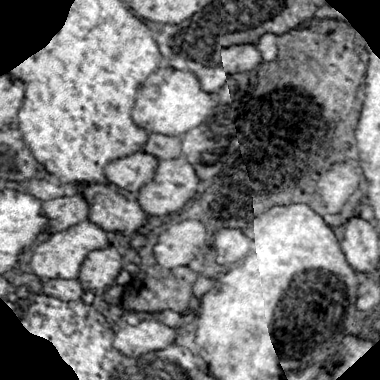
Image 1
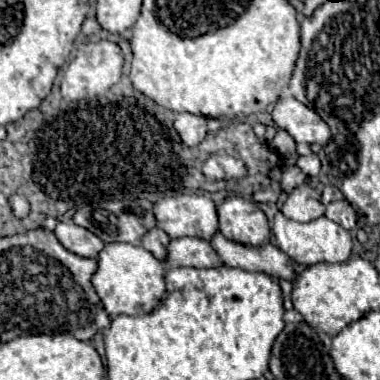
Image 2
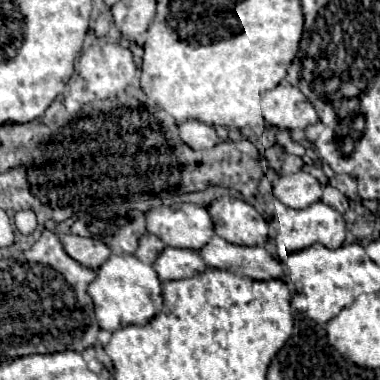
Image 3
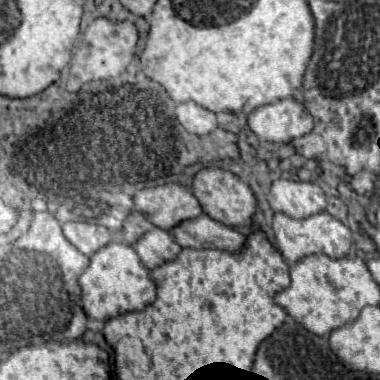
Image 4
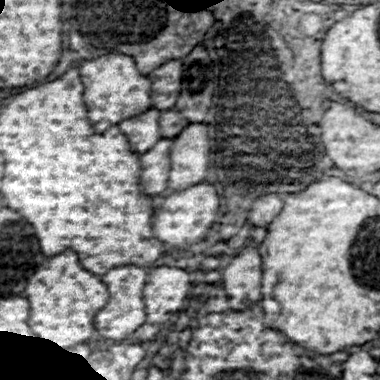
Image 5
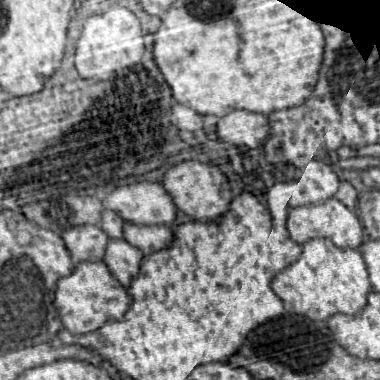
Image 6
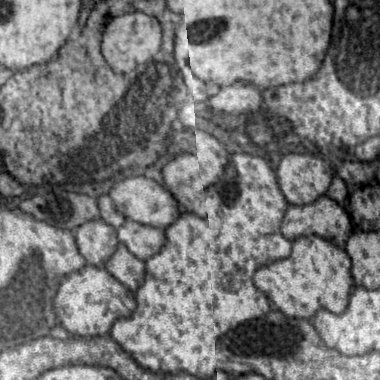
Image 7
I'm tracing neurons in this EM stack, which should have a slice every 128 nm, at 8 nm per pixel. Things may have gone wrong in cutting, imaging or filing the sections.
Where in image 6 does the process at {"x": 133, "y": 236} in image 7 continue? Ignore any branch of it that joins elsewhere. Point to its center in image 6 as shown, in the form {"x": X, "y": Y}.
{"x": 148, "y": 239}

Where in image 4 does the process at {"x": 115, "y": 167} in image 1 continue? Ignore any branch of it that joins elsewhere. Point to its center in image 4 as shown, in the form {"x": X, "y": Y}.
{"x": 158, "y": 248}

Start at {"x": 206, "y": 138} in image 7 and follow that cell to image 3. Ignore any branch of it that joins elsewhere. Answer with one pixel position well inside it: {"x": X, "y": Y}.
{"x": 235, "y": 222}

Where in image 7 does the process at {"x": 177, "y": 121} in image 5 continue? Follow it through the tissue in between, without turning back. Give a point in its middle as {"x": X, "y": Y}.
{"x": 112, "y": 215}

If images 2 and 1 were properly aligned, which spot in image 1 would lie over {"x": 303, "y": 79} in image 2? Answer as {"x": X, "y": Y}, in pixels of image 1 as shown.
{"x": 185, "y": 364}

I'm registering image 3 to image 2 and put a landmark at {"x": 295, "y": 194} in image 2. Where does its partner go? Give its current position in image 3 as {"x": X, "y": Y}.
{"x": 291, "y": 181}

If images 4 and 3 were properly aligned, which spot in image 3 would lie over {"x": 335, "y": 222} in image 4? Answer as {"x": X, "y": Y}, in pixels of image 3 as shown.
{"x": 331, "y": 209}

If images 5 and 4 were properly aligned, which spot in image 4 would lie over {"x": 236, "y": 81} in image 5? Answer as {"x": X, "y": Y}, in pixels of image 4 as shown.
{"x": 74, "y": 166}

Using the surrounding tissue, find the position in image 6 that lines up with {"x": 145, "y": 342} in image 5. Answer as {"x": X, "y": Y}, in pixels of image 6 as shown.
{"x": 356, "y": 194}

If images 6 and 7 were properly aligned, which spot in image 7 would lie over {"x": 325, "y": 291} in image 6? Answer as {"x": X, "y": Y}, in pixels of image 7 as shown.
{"x": 315, "y": 289}

